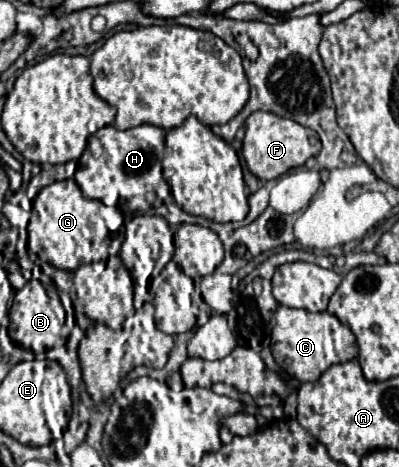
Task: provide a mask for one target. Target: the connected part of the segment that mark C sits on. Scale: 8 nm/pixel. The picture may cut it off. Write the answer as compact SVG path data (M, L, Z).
M278 306L274 320L276 324L272 328L270 342L272 356L276 364L298 382L316 382L332 364L340 364L358 356L358 344L352 330L328 312L308 312Z

